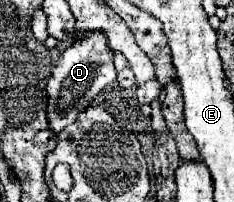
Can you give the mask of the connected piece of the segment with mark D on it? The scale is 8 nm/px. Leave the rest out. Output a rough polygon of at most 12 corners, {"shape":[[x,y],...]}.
{"shape":[[102,32],[66,48],[46,86],[58,136],[114,80]]}

